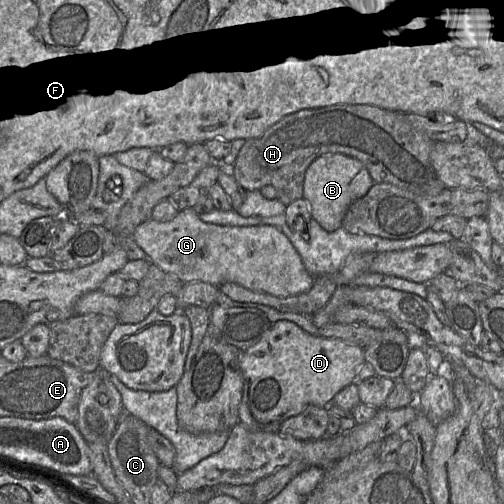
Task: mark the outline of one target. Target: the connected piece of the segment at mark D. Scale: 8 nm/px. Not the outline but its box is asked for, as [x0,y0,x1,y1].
[238,321,364,432]

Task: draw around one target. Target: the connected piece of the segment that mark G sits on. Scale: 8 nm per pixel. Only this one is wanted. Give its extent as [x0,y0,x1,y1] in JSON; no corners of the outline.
[132,208,315,297]

